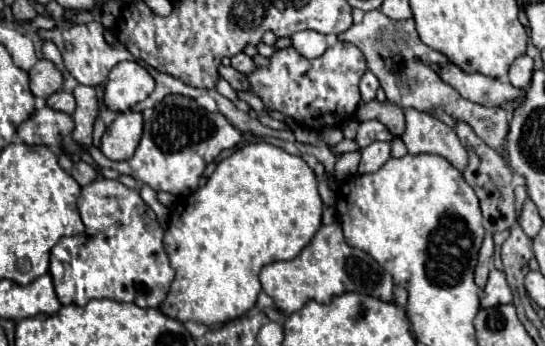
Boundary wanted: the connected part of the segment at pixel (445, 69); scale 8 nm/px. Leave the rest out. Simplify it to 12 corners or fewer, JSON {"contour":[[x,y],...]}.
{"contour":[[453,63],[433,71],[463,99],[501,105],[523,89],[507,81],[465,73]]}

